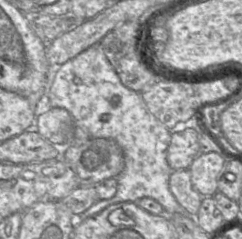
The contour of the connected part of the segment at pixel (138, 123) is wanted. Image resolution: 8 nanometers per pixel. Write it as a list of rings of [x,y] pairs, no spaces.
[[[100,43],[89,47],[62,65],[49,65],[49,87],[43,107],[66,109],[75,125],[82,127],[92,138],[112,139],[123,151],[125,165],[116,177],[118,187],[115,196],[107,200],[98,200],[80,216],[76,216],[78,221],[93,217],[113,204],[135,202],[144,197],[160,203],[166,215],[180,214],[195,218],[180,205],[169,188],[169,178],[173,172],[167,162],[171,131],[148,110],[141,93],[122,84]]]

